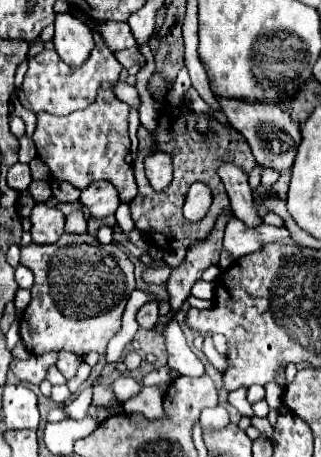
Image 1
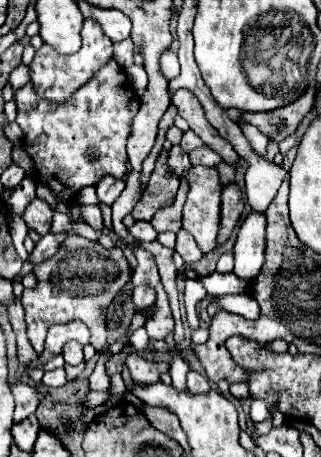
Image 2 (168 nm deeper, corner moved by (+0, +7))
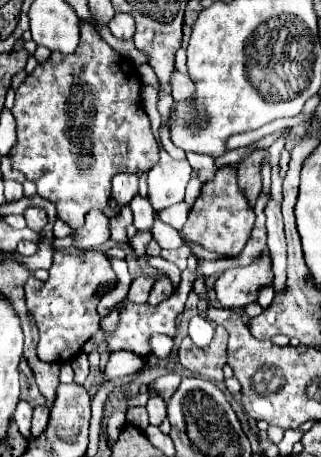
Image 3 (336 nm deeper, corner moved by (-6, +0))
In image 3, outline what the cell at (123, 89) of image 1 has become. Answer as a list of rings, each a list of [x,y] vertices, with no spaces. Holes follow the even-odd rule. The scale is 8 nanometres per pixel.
[[[174,68],[170,79],[170,85],[172,87],[171,95],[174,101],[194,101],[196,87],[194,87],[194,83],[190,81],[188,74],[180,73]]]

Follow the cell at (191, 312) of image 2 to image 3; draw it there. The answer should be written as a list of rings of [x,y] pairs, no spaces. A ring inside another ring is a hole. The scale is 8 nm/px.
[[[268,247],[264,248],[261,255],[259,261],[248,267],[234,267],[224,271],[222,277],[216,281],[216,299],[224,309],[240,309],[242,305],[256,301],[258,289],[262,285],[273,283],[274,275]]]

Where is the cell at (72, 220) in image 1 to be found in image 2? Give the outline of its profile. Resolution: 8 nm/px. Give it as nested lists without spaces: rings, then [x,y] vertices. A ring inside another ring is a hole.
[[[82,206],[82,214],[84,214],[84,220],[94,228],[94,230],[104,230],[104,224],[102,224],[102,212],[98,206]]]

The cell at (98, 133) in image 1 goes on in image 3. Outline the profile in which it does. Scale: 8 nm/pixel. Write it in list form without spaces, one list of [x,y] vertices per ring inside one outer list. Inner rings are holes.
[[[82,21],[78,49],[72,55],[52,53],[48,61],[36,65],[32,75],[26,77],[16,91],[12,115],[18,125],[18,143],[10,151],[12,165],[36,183],[38,195],[52,201],[58,209],[58,217],[72,229],[84,223],[84,215],[90,209],[104,209],[108,205],[110,181],[114,175],[144,173],[159,160],[160,145],[142,107],[140,89],[142,81],[134,69],[124,63],[124,57],[110,49],[92,25]]]

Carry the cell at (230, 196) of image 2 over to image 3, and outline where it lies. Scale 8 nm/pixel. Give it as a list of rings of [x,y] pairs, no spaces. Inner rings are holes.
[[[256,149],[252,151],[246,159],[238,163],[238,187],[246,195],[250,207],[256,205],[256,199],[262,191],[262,179],[260,179],[260,161],[266,157],[266,149]]]

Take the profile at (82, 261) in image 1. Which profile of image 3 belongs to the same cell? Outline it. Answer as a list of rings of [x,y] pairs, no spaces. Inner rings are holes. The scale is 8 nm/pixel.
[[[86,251],[84,261],[78,255],[54,253],[48,281],[42,283],[36,277],[26,281],[26,305],[40,331],[38,357],[44,363],[64,363],[82,351],[84,343],[100,329],[100,315],[96,311],[102,299],[100,287],[110,285],[112,289],[116,281],[108,257],[100,251]]]

